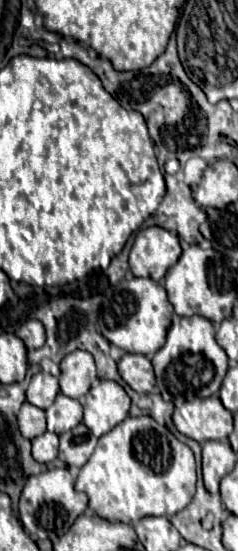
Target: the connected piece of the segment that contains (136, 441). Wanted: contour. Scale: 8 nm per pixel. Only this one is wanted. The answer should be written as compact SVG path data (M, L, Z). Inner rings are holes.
M127 416L111 432L103 434L97 442L97 448L81 468L75 482L77 492L85 492L89 498L89 508L103 520L135 524L145 516L171 516L183 510L195 494L195 458L187 444L179 442L165 426L157 424L151 416Z

